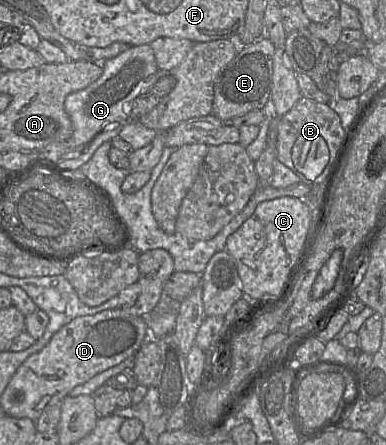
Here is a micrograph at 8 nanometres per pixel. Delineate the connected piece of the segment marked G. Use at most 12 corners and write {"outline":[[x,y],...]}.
{"outline":[[150,44],[103,62],[64,102],[69,153],[118,136],[160,76]]}

